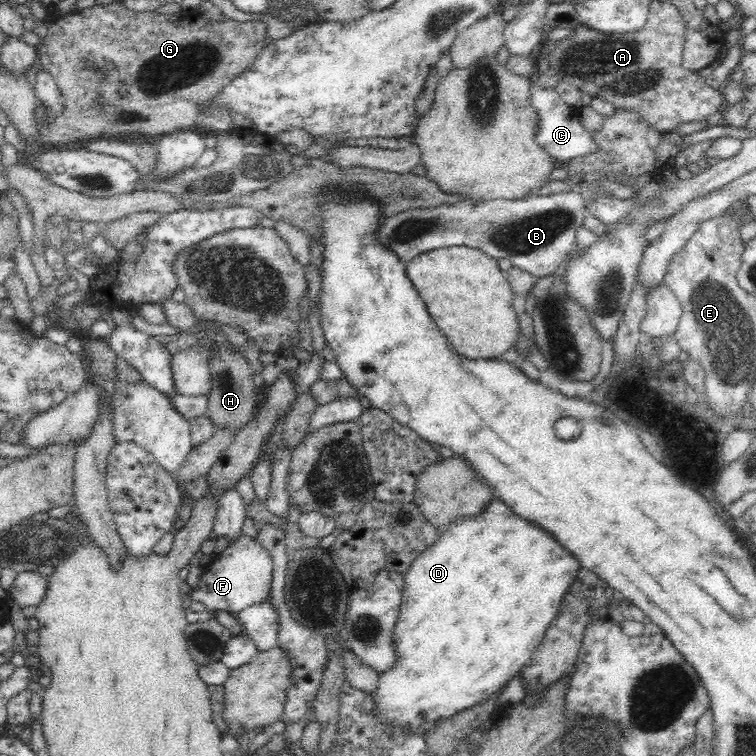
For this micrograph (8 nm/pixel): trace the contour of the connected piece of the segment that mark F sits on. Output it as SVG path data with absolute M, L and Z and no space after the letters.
M243 534L234 545L227 546L218 555L212 555L211 564L203 569L199 584L189 592L190 599L206 606L208 612L226 611L239 614L244 608L262 604L270 598L272 577L273 560L270 553L260 545L258 540L255 541Z

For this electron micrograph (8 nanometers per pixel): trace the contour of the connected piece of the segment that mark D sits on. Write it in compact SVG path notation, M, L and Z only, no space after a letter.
M497 497L492 500L492 503L482 512L481 516L458 518L452 522L444 533L438 535L434 545L426 548L418 558L415 558L403 574L405 583L404 590L402 590L402 602L392 633L397 659L392 668L377 674L376 688L368 692L374 701L375 717L387 726L395 726L395 728L399 726L407 732L427 735L427 732L432 730L434 726L438 726L440 722L444 722L444 720L452 718L454 714L468 710L468 708L488 700L490 696L494 696L501 687L505 687L514 676L519 674L523 666L530 662L532 653L542 642L548 625L560 610L562 598L568 592L568 587L576 578L580 567L576 557L558 545L550 533L528 523L522 519L522 516L512 513L512 510L508 509L508 506L504 505Z

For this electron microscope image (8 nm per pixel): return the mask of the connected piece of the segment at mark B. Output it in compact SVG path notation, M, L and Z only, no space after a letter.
M577 189L547 196L529 194L518 200L492 199L474 202L464 199L432 208L405 210L386 217L382 221L382 226L378 228L376 237L378 241L386 243L388 249L392 249L406 264L418 254L438 247L467 246L481 250L496 260L502 258L509 260L512 267L525 270L532 276L540 278L553 274L565 262L566 256L576 245L576 232L580 226L583 226L587 213L584 197Z

